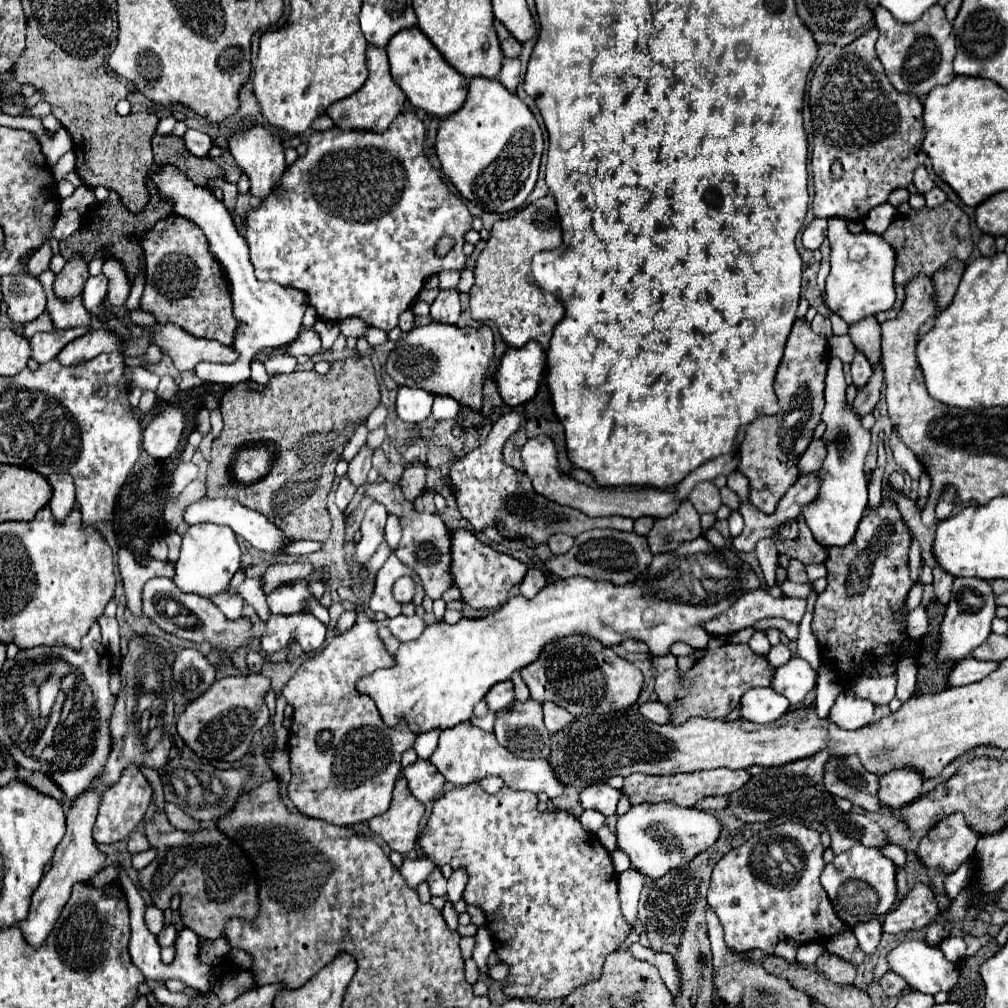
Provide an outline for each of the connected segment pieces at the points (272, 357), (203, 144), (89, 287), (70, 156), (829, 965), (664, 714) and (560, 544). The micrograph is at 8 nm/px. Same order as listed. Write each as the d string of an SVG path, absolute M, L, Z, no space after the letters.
M275 350L275 354L265 352L265 356L259 356L259 360L265 364L269 376L289 374L289 372L293 372L295 366L297 366L297 360L295 360L293 356L289 356L289 354L283 354L283 350L281 350L281 352Z
M187 130L183 140L185 140L187 150L191 154L195 154L195 156L201 156L201 158L207 156L209 150L213 148L213 140L205 132L201 132L201 130Z
M103 274L99 276L91 276L85 282L85 290L83 290L83 304L85 308L95 314L99 320L109 320L109 314L103 306L105 302L105 292L107 292L107 280Z
M73 150L65 152L65 154L59 158L57 166L53 166L53 176L55 176L55 180L61 180L61 178L63 178L67 172L71 172L71 170L75 170L75 152L73 152Z
M829 952L821 954L815 966L821 974L825 974L835 984L851 984L855 980L855 966L835 954L829 954Z
M645 702L639 708L639 712L645 718L649 718L651 722L655 722L655 724L669 724L673 710L671 708L665 708L665 704L661 704L661 702Z
M553 536L547 540L547 546L551 548L553 554L565 554L573 546L573 538L571 536Z

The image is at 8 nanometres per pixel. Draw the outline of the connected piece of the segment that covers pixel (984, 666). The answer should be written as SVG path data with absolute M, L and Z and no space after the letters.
M965 658L951 672L949 686L963 686L963 684L979 682L981 678L989 676L997 666L999 666L999 662L991 662L991 660L981 662L981 660L975 660L975 658Z

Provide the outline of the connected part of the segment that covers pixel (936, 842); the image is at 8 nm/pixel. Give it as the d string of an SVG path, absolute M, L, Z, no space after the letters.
M953 814L953 816L947 816L941 824L935 824L929 830L929 834L919 844L919 854L921 854L921 860L923 860L925 866L939 866L943 872L951 874L969 856L973 856L977 840L979 840L979 836L977 836L977 832L973 832L973 828L969 828L969 824L965 824L965 816Z

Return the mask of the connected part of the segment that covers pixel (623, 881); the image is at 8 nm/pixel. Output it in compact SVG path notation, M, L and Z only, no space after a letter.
M629 868L627 872L619 874L617 880L619 880L621 910L623 910L625 918L627 918L633 926L637 926L637 924L639 924L639 920L637 920L637 902L639 902L643 884L645 884L645 876L641 876L637 870Z

